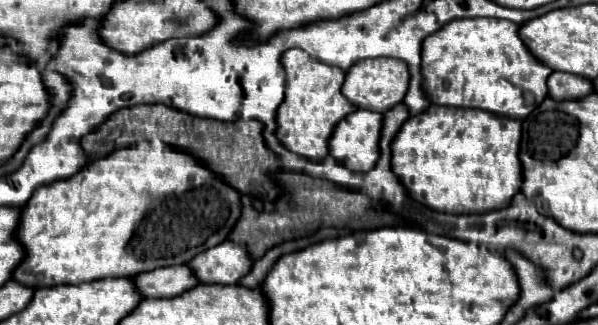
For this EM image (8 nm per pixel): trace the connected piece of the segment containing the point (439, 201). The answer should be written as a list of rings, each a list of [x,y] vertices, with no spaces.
[[[427,108],[405,120],[391,142],[391,170],[411,200],[445,214],[481,214],[505,208],[521,184],[517,144],[519,120],[501,120],[487,112],[449,112]]]

